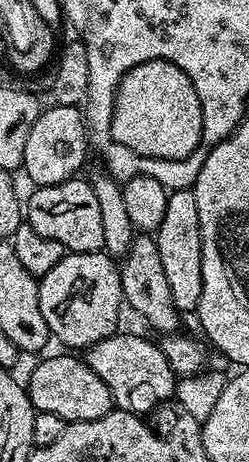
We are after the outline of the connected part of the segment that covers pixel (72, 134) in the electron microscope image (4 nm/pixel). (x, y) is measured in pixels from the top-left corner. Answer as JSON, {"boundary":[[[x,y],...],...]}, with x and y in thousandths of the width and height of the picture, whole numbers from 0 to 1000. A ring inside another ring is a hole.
{"boundary":[[[233,229],[165,236],[120,297],[104,301],[92,374],[112,374],[133,405],[213,403],[309,383],[337,359],[337,340],[361,333],[353,271],[337,264],[337,240],[321,229]]]}

